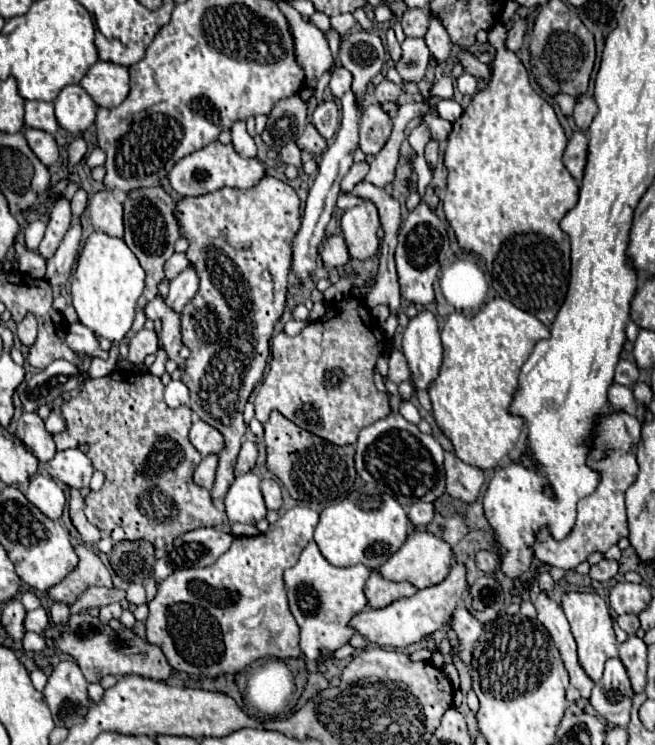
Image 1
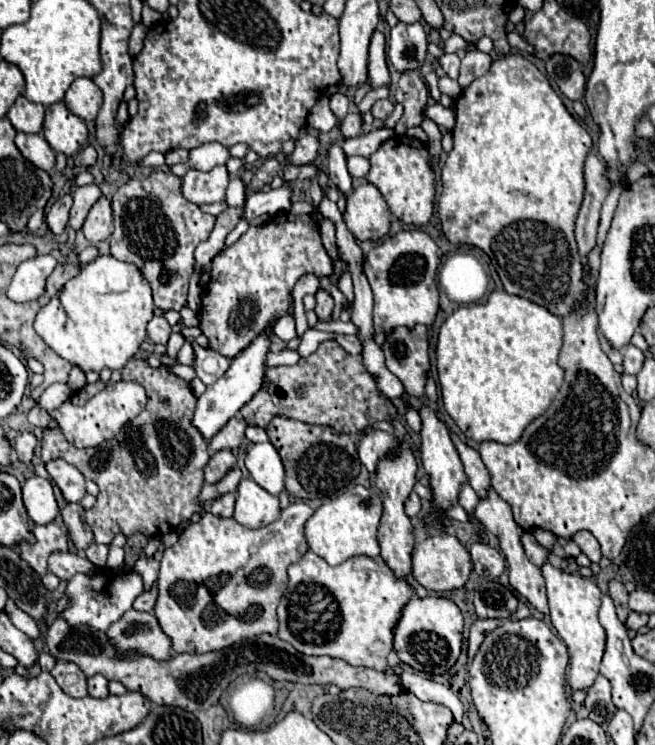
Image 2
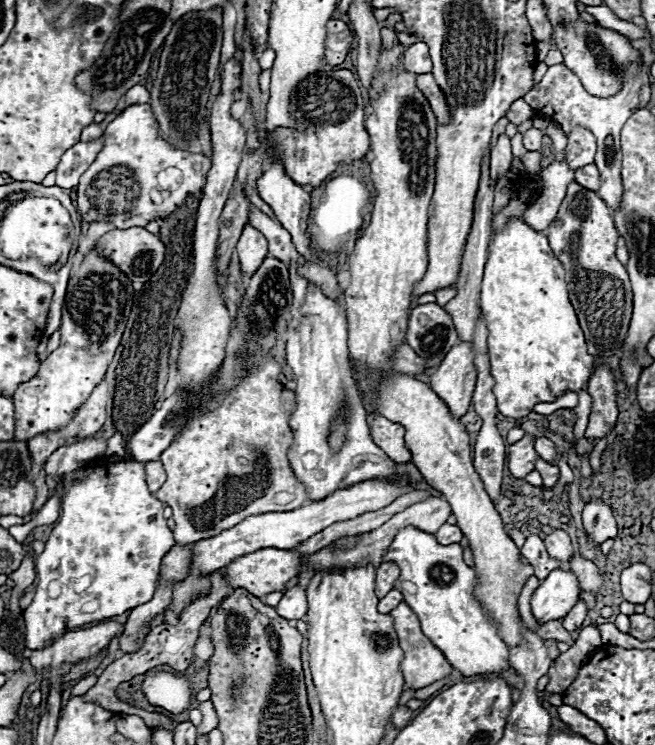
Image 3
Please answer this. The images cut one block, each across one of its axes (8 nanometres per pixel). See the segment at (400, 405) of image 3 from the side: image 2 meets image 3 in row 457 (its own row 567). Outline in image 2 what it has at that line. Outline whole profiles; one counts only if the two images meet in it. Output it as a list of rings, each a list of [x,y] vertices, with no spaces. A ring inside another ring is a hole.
[[[430,534],[414,546],[412,552],[412,576],[418,584],[432,592],[446,592],[454,588],[462,588],[470,576],[472,562],[468,550],[462,542],[452,534]]]

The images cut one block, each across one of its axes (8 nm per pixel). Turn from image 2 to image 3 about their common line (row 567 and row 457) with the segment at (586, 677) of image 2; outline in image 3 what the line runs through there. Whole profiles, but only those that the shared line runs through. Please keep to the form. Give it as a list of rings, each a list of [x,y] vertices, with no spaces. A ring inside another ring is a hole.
[[[540,436],[534,440],[534,450],[538,452],[538,456],[542,456],[544,460],[552,460],[556,456],[556,446],[552,440]]]

